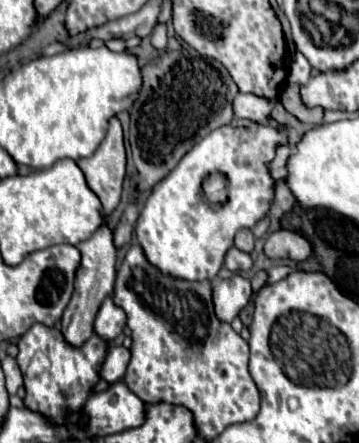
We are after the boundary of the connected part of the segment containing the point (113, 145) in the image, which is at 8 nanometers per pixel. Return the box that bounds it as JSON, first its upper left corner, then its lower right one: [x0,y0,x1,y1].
[78,117,126,215]

